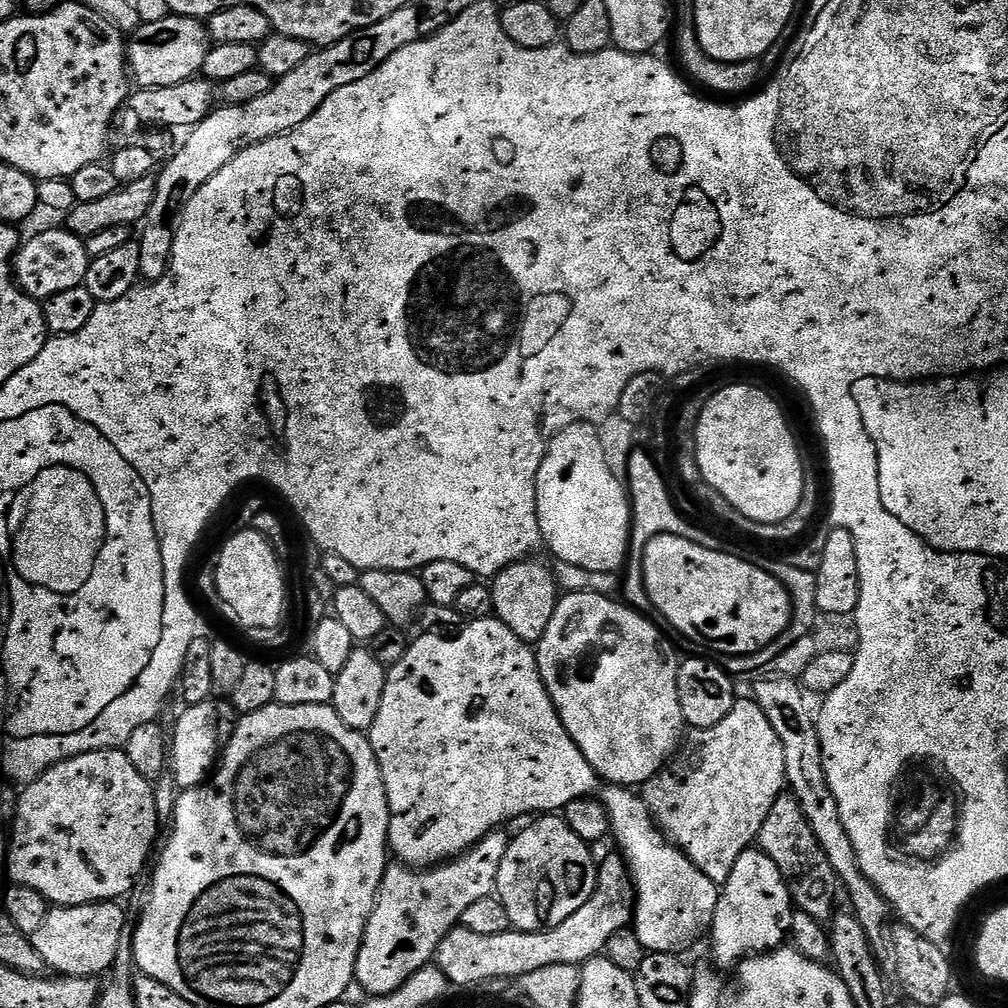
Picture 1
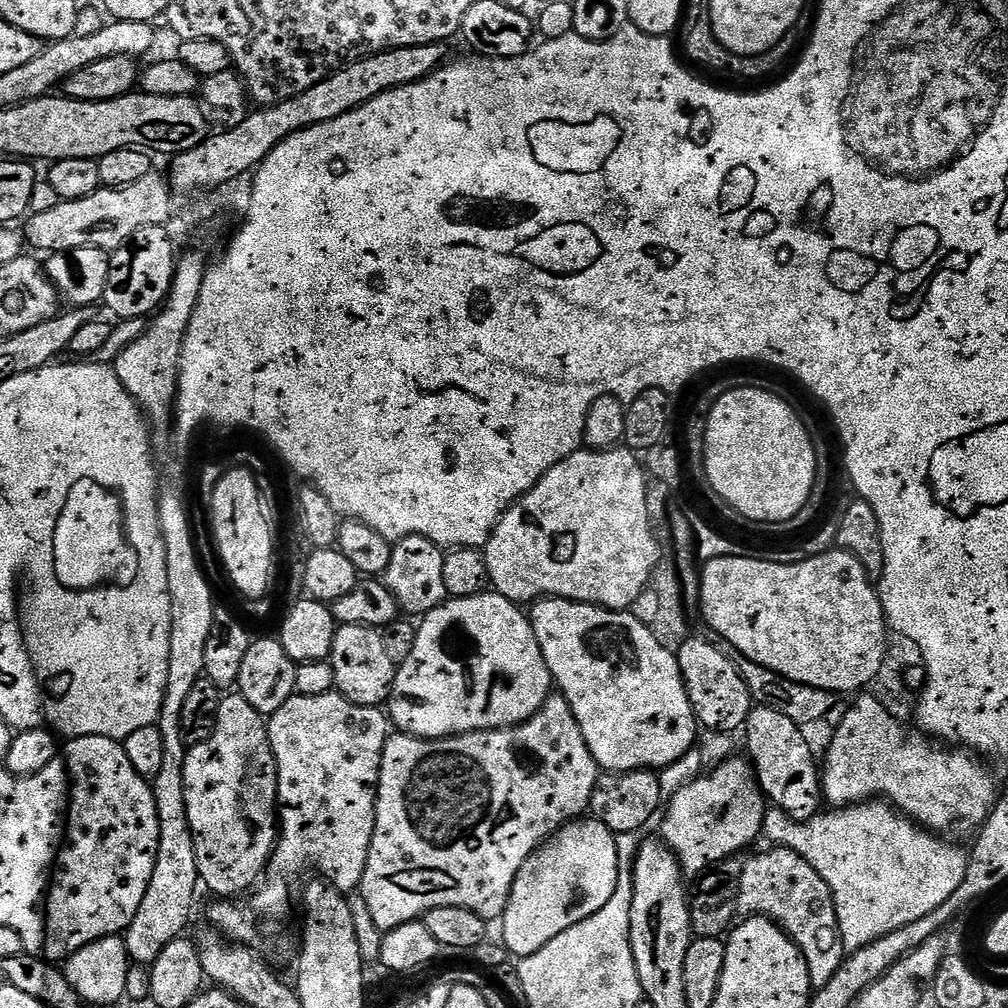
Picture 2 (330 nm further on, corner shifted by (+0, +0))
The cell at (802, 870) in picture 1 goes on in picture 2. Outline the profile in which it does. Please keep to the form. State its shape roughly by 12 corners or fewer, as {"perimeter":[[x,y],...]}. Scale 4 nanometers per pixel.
{"perimeter":[[783,846],[744,860],[737,913],[771,916],[813,989],[846,955],[830,886]]}

